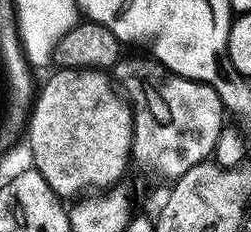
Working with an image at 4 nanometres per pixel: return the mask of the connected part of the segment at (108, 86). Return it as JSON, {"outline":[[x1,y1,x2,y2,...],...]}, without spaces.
{"outline":[[57,68,50,71,49,74,49,81,42,86,41,93,39,93,39,88,35,99,32,101,31,111,27,116,27,136,29,132,29,156,33,159,30,160,32,167,36,168,39,174,43,174,47,186,51,186,53,193,62,198,68,198,68,196,77,198,82,194,92,193,94,190,112,189,116,185,113,183,124,174,125,167,130,167,131,164,131,153,133,150,133,109,129,107,124,95,118,91,114,81,104,71,96,68]]}

